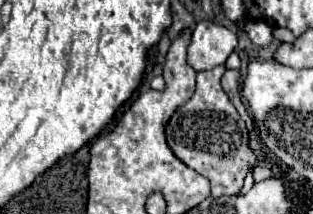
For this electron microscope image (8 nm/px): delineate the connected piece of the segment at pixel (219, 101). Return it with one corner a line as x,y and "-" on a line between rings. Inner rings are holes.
224,67
200,71
196,75
196,93
182,109
172,115
166,127
166,139
174,155
188,167
210,179
212,197
238,195
248,169
254,169
262,159
250,149
250,133
246,129
246,123
220,87
220,77
224,75
224,71
-
212,115
218,115
218,121
212,121

